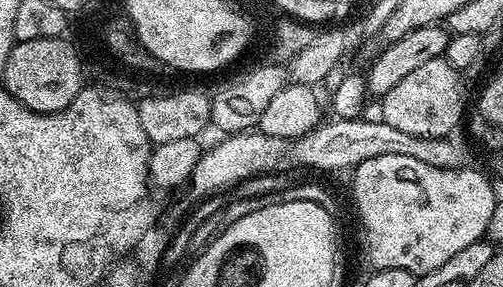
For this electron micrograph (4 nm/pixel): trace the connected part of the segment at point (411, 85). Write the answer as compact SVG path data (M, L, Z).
M443 56L418 66L411 74L406 74L390 94L379 101L379 115L390 126L405 134L414 134L418 138L451 137L452 132L462 124L463 112L459 110L462 104L461 95L456 92L456 85L462 82L461 73Z

